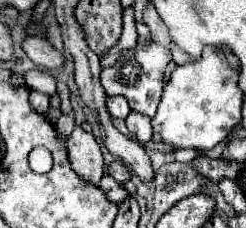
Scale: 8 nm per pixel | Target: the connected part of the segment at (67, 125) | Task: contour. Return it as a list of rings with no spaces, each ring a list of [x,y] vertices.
[[[70,112],[70,114],[62,114],[62,116],[58,118],[58,122],[56,122],[56,128],[58,128],[62,140],[68,140],[70,132],[74,130],[74,126],[76,126],[76,122],[74,122],[74,114],[72,114],[72,112]]]

